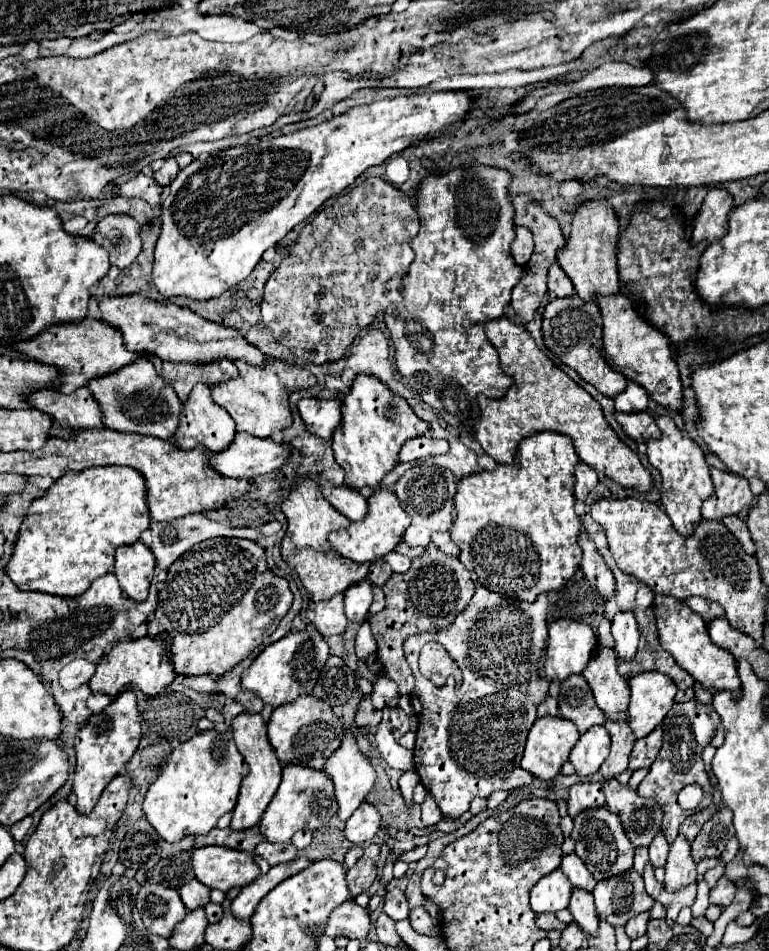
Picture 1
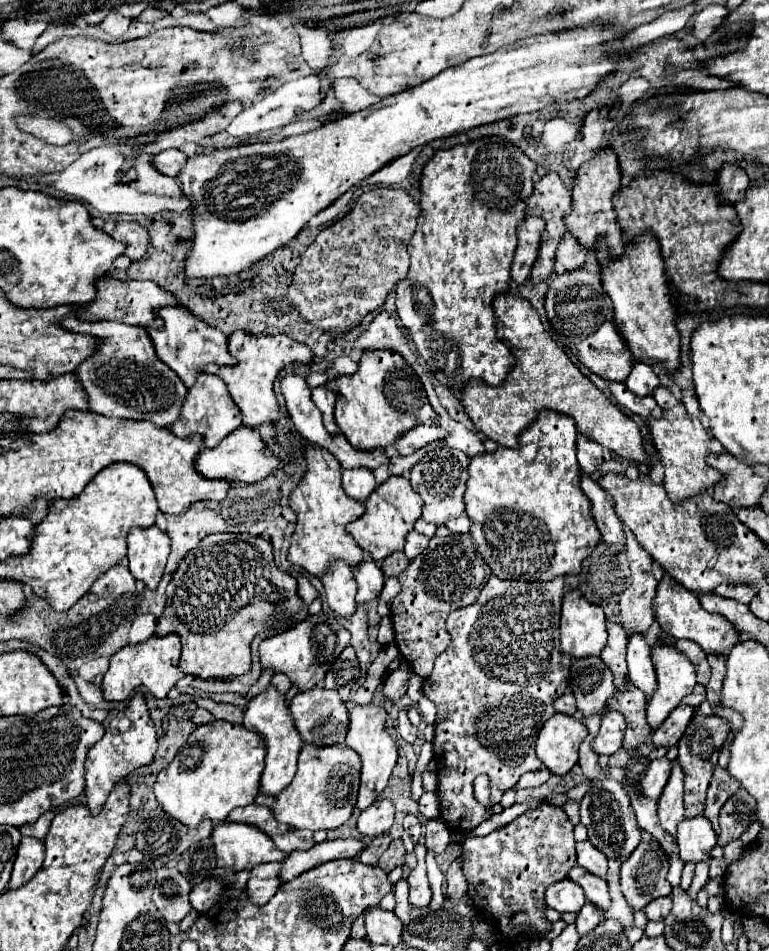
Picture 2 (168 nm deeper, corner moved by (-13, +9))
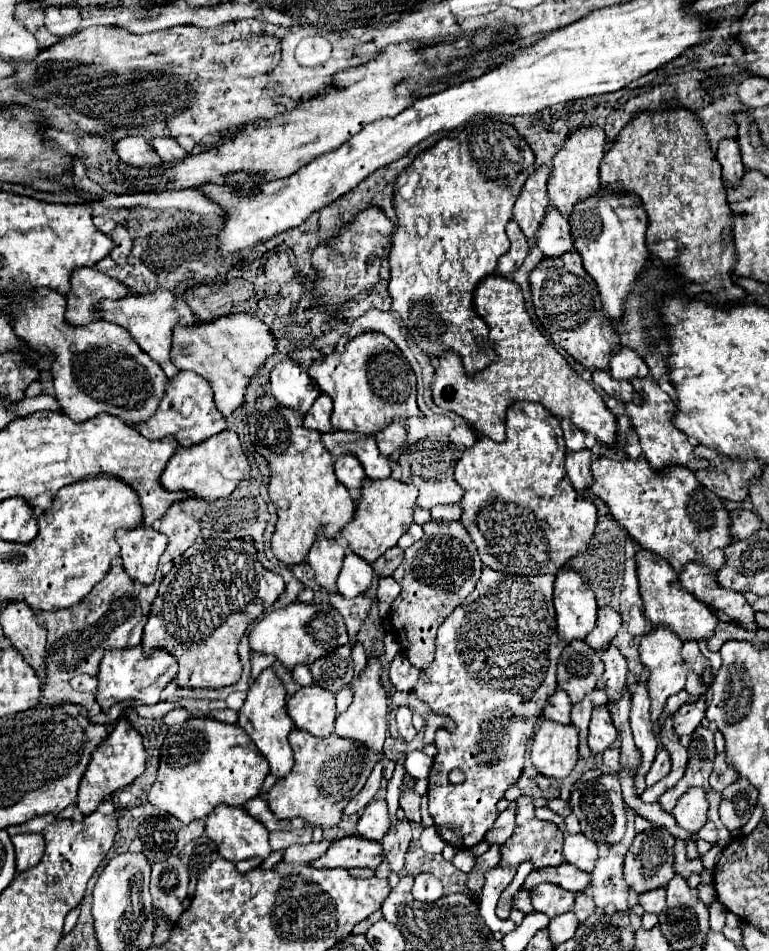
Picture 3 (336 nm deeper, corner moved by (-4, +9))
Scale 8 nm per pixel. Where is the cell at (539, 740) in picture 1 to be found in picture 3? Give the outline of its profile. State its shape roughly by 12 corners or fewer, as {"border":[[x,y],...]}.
{"border":[[544,720],[534,768],[566,778],[578,762],[578,728]]}

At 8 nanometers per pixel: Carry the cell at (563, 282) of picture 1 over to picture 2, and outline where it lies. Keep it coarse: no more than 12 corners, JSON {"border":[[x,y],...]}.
{"border":[[567,232],[557,246],[557,266],[579,270],[585,248]]}

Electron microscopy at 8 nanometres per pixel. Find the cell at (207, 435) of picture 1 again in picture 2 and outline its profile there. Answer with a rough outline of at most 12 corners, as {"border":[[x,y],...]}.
{"border":[[203,372],[189,388],[179,438],[213,448],[243,424],[221,378]]}

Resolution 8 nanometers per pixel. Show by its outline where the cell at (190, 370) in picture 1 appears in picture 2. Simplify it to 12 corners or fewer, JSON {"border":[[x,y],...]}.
{"border":[[183,306],[147,328],[159,360],[187,388],[211,362],[235,366],[227,336]]}

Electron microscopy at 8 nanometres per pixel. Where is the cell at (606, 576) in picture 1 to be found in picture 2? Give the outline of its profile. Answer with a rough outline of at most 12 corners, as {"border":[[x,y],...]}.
{"border":[[581,476],[601,540],[621,550],[623,524],[595,476]]}

